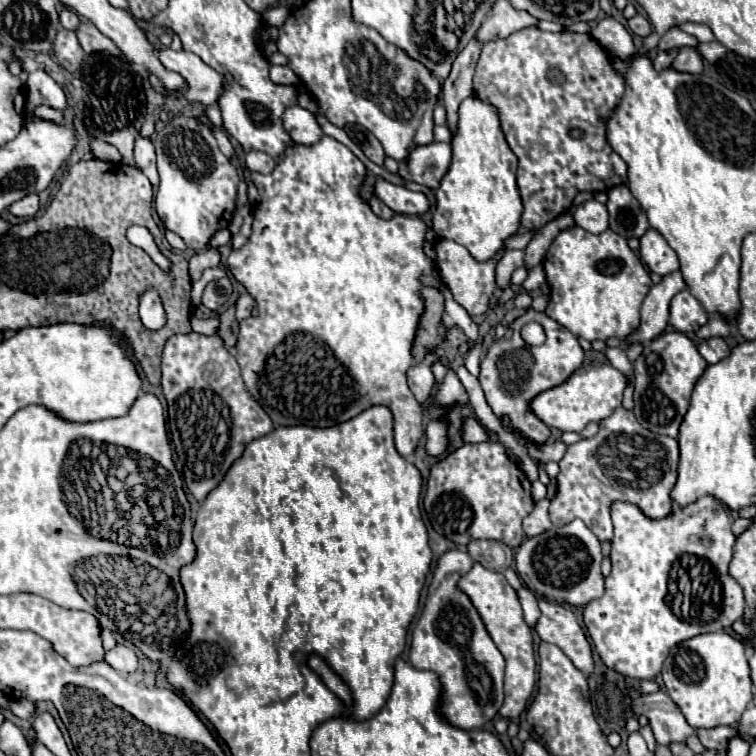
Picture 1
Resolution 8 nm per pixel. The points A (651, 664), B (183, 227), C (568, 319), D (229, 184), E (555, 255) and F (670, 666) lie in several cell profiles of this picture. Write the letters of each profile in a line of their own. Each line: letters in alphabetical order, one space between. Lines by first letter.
A
B D
C E
F

